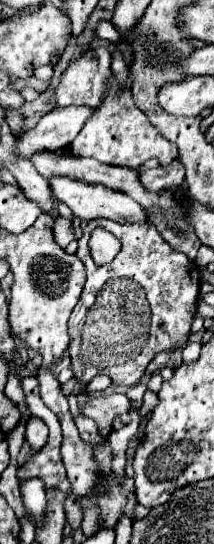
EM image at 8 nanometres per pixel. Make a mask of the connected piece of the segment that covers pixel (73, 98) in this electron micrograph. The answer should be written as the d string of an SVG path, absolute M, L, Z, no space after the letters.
M103 46L83 52L69 64L59 86L55 88L57 104L71 106L97 106L109 90L111 78L111 52Z

